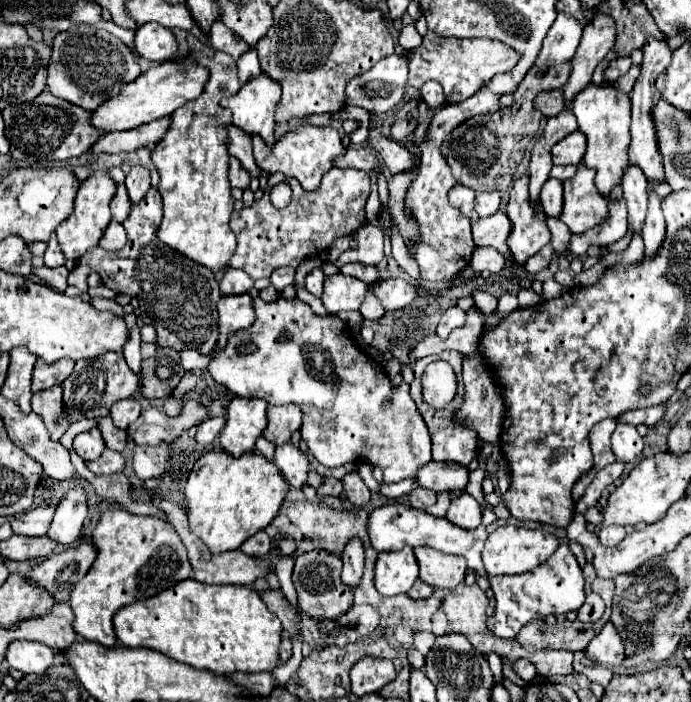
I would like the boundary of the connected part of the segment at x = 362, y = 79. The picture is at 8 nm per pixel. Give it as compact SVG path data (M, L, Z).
M393 54L371 70L355 76L345 88L347 104L359 106L367 112L389 112L403 98L407 84L407 56Z

